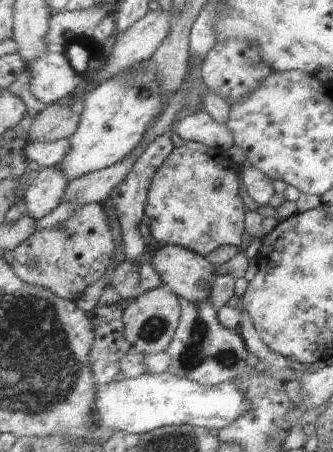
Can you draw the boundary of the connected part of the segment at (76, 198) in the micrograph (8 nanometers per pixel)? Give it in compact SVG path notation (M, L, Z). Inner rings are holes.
M140 144L134 151L107 169L97 170L69 182L65 200L80 207L90 203L106 203L114 189L126 180L136 160L145 151Z

